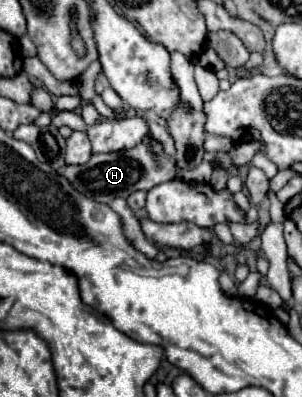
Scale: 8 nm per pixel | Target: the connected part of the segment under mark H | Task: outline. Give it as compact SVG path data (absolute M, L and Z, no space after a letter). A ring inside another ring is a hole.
M151 140L151 144L139 144L131 150L113 152L113 154L93 154L87 164L79 166L65 166L63 176L79 190L83 196L109 204L113 198L121 196L127 198L137 190L151 190L153 186L167 182L175 176L175 162L169 160L163 152L163 148Z

